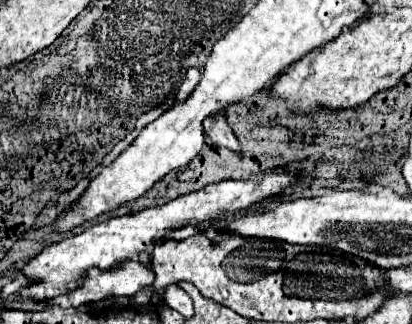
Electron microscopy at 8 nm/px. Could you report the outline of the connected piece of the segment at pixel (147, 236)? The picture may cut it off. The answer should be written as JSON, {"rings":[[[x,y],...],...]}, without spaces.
{"rings":[[[273,169],[273,171],[263,173],[261,183],[257,183],[255,179],[219,181],[219,183],[207,185],[201,191],[181,195],[181,197],[177,197],[177,199],[173,199],[161,207],[143,209],[143,211],[133,213],[133,215],[115,217],[115,219],[107,219],[103,223],[91,225],[79,235],[67,237],[61,243],[53,243],[53,245],[45,247],[33,261],[29,261],[23,267],[23,273],[35,281],[29,287],[25,287],[23,291],[19,291],[19,297],[33,299],[33,301],[47,301],[47,299],[53,299],[61,293],[71,293],[71,289],[75,289],[75,285],[79,285],[83,281],[87,269],[91,269],[93,265],[99,269],[111,269],[125,259],[137,257],[141,251],[149,253],[163,237],[167,237],[175,229],[181,229],[185,225],[197,227],[197,225],[211,221],[219,215],[247,209],[253,203],[259,203],[267,197],[273,197],[281,189],[293,185],[295,181],[297,181],[297,175],[283,173],[281,169]]]}

